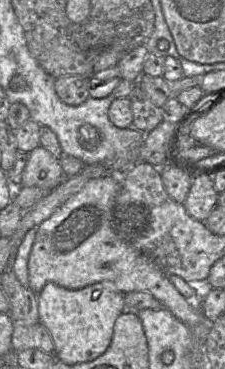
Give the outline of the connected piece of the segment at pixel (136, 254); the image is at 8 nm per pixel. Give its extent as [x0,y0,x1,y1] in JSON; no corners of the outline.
[28,175,203,328]

